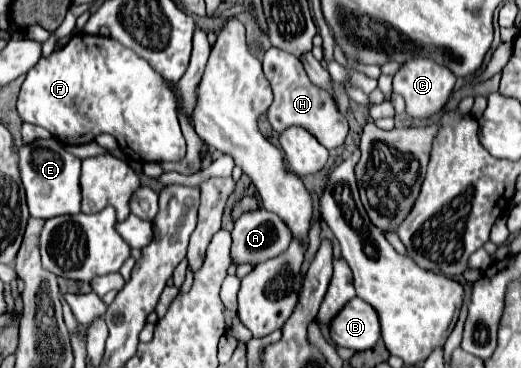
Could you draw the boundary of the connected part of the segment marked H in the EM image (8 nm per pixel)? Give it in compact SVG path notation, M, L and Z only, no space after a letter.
M269 48L263 58L263 72L273 88L273 104L269 106L269 122L273 130L283 132L289 126L303 126L307 128L327 150L339 148L345 142L347 136L347 118L339 112L335 100L323 90L311 84L309 76L303 70L303 64L297 56L283 52L279 48Z

